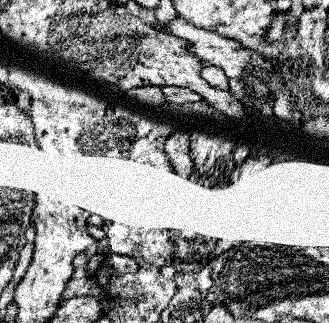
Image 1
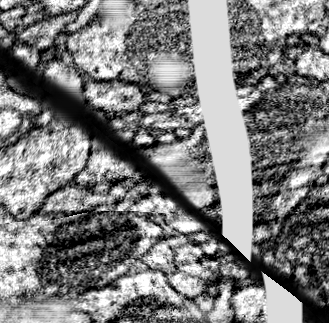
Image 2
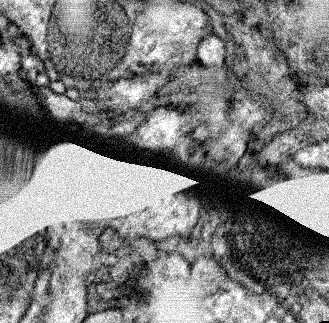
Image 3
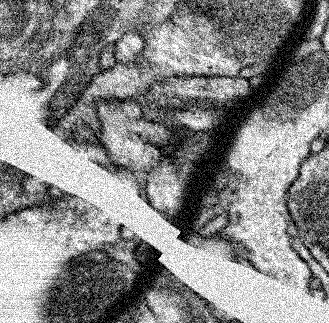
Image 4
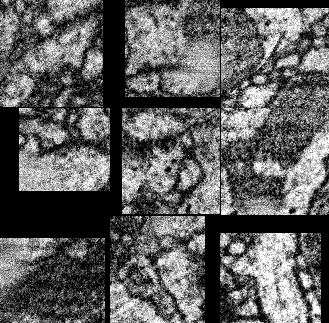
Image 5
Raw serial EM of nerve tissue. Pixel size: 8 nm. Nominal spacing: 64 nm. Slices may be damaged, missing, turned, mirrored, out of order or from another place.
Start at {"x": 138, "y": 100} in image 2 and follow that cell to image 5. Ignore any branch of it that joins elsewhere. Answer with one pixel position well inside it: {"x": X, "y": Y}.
{"x": 176, "y": 81}

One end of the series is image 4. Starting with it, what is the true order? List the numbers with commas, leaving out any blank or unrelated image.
4, 1, 5, 3, 2

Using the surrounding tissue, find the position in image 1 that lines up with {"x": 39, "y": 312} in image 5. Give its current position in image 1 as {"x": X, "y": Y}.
{"x": 305, "y": 291}

